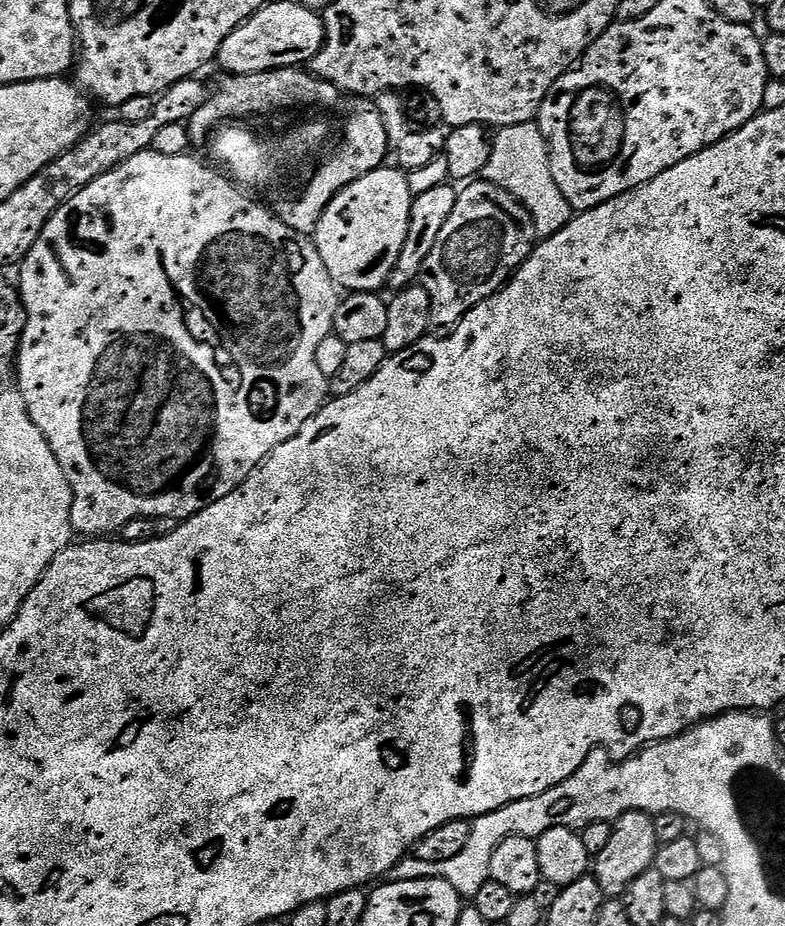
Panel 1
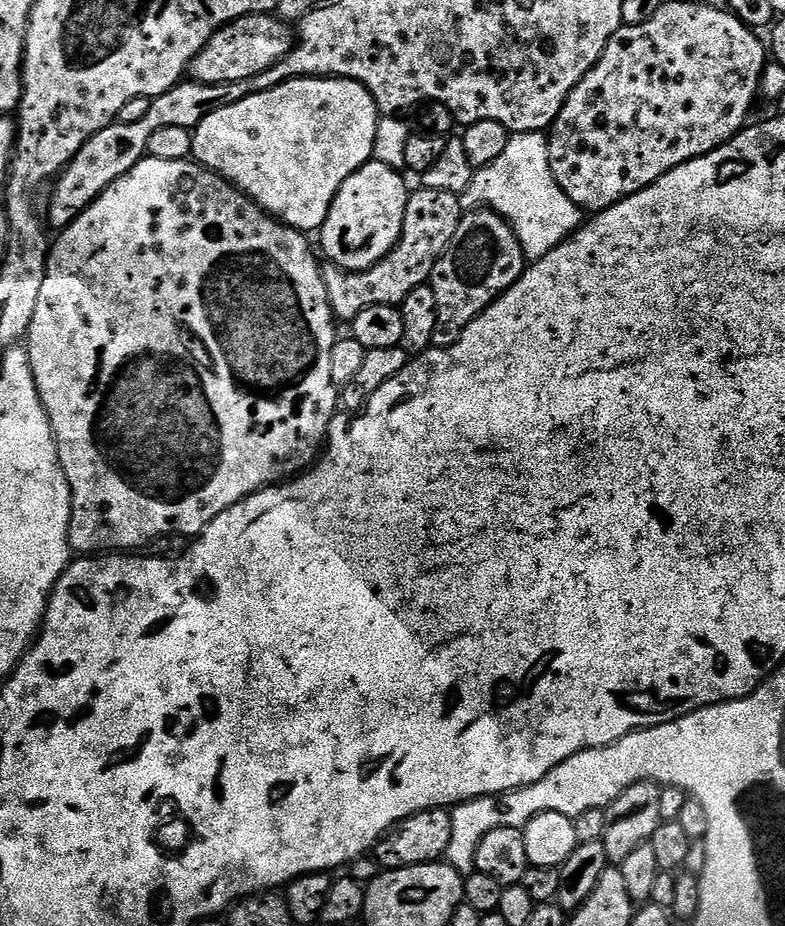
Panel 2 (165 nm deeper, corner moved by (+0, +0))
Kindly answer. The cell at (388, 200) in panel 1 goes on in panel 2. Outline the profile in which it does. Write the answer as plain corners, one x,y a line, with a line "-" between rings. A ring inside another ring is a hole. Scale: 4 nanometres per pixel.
369,162
342,182
326,214
326,222
318,233
320,244
328,255
327,263
348,272
365,272
390,254
402,234
402,222
410,195
410,188
404,185
400,175
397,169
390,166

